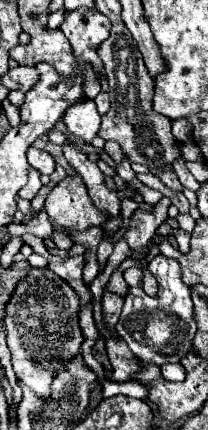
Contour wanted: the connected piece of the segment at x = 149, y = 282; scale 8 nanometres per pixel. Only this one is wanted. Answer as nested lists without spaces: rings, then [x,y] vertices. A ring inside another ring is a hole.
[[[141,270],[143,272],[143,290],[149,296],[156,296],[158,292],[158,283],[149,270]]]

